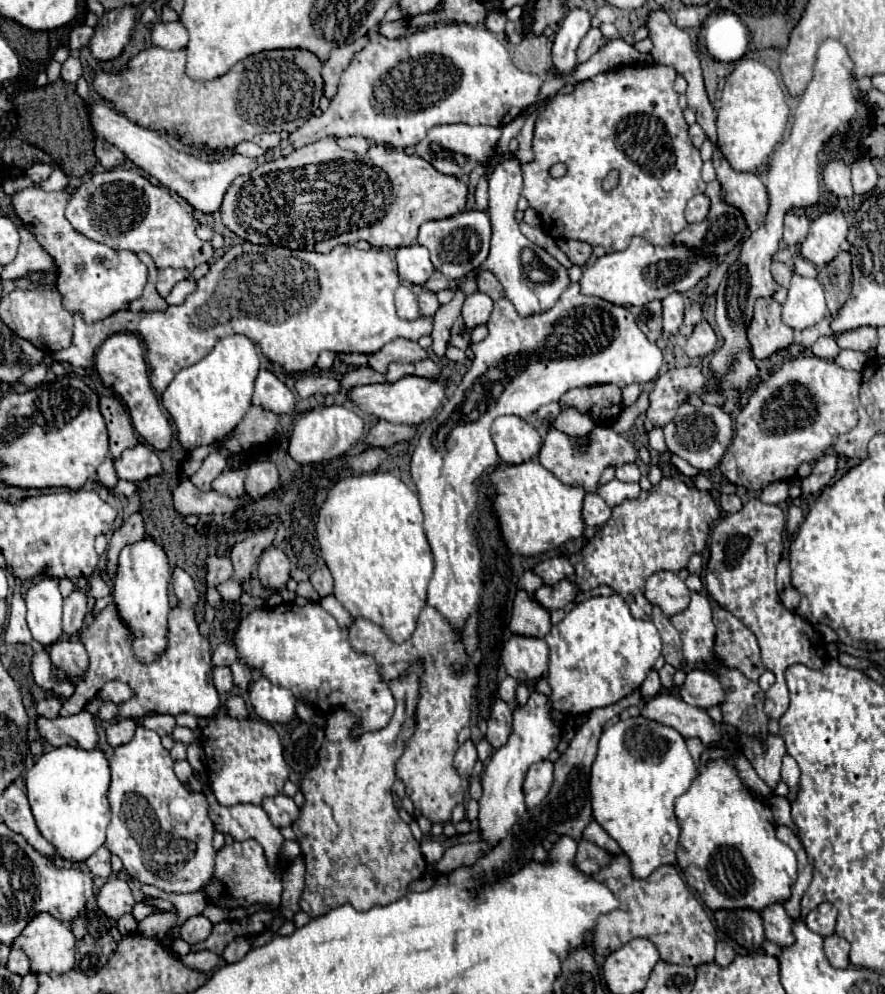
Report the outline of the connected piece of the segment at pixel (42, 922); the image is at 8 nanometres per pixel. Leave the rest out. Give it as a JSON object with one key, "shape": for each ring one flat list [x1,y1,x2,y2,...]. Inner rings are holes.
{"shape":[[39,913,33,921,29,921,29,925,13,941,13,947,21,949,29,957,31,973,47,973,51,977,59,977,71,971,75,963,75,937,71,929,67,929,61,921,57,921,49,913]]}

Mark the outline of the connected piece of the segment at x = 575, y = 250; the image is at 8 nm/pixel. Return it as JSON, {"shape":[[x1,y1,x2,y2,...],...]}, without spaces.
{"shape":[[561,239,557,241,557,245,567,253,567,257,575,263,575,265,583,265,589,255,593,253,593,247,589,243,583,243,583,241,569,241,569,239]]}

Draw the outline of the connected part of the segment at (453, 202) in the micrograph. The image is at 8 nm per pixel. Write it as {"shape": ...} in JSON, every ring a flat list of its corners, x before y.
{"shape":[[325,137,295,149,293,153,281,157,281,161,269,161,247,175,239,175,225,193,221,221,237,237,255,245,277,245,287,249,329,253,339,243,355,243,365,239,379,249,389,249,389,245,397,249,415,243,421,223,451,217,463,211,465,203,465,183,457,177,437,173,433,165,417,155,405,155,403,151,387,145,371,145,365,155,357,155,341,149,333,137]]}

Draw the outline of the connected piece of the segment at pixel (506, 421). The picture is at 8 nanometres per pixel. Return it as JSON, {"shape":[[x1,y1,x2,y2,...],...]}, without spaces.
{"shape":[[509,415,493,423,493,441,499,459,509,465,519,465,537,457,543,445,539,433,529,423]]}

